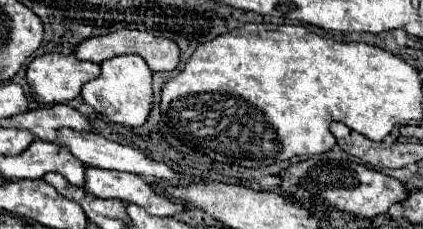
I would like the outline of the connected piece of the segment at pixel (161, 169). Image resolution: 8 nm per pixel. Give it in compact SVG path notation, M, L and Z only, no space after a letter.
M67 127L57 129L57 143L67 147L71 151L73 157L77 157L81 163L91 165L91 167L99 167L99 169L115 169L115 171L127 171L127 173L135 173L135 175L147 175L147 177L157 177L157 179L181 179L179 173L175 173L173 169L169 169L165 163L153 161L149 159L145 153L141 153L139 149L127 147L127 145L119 145L115 141L105 139L99 133L91 133L91 131L73 131Z

